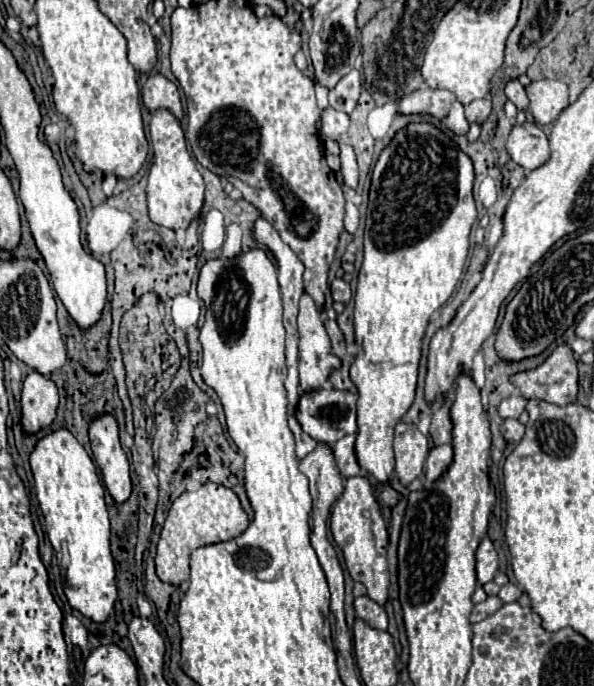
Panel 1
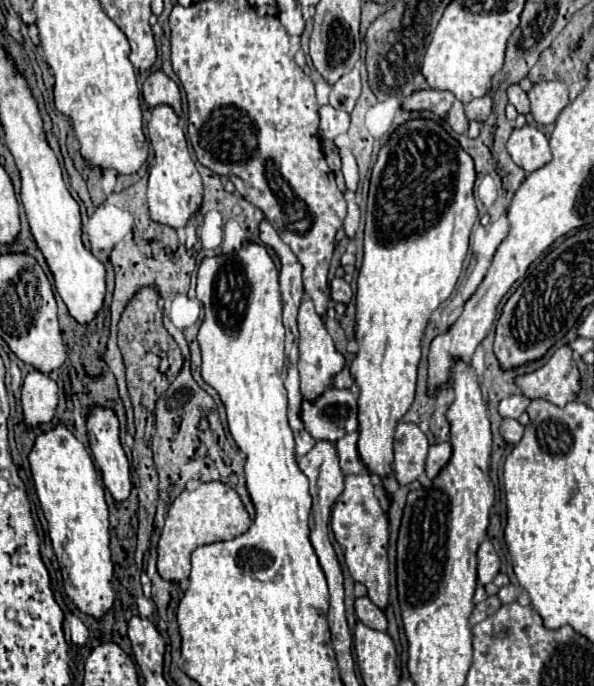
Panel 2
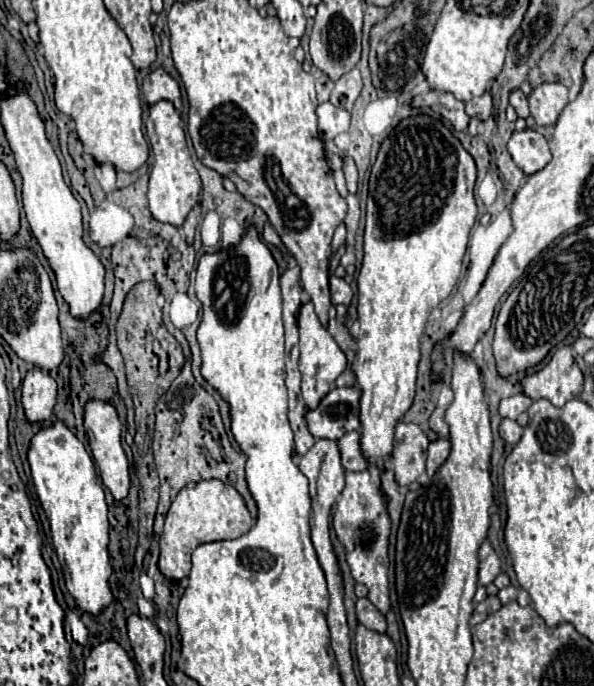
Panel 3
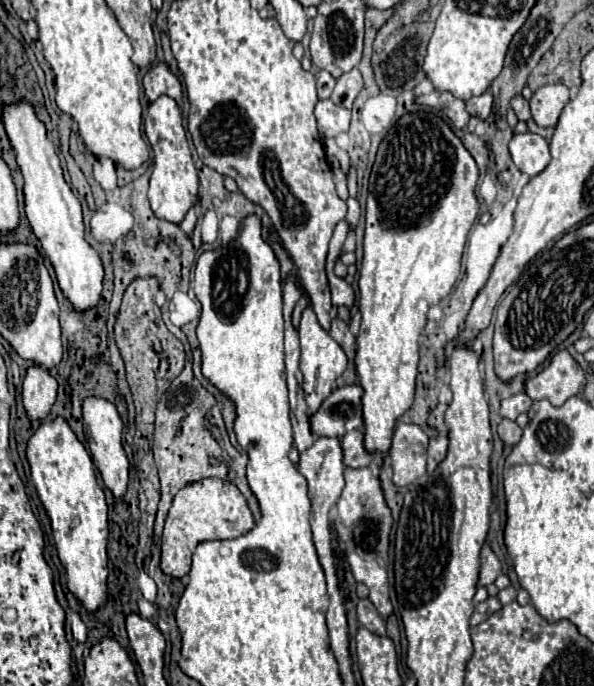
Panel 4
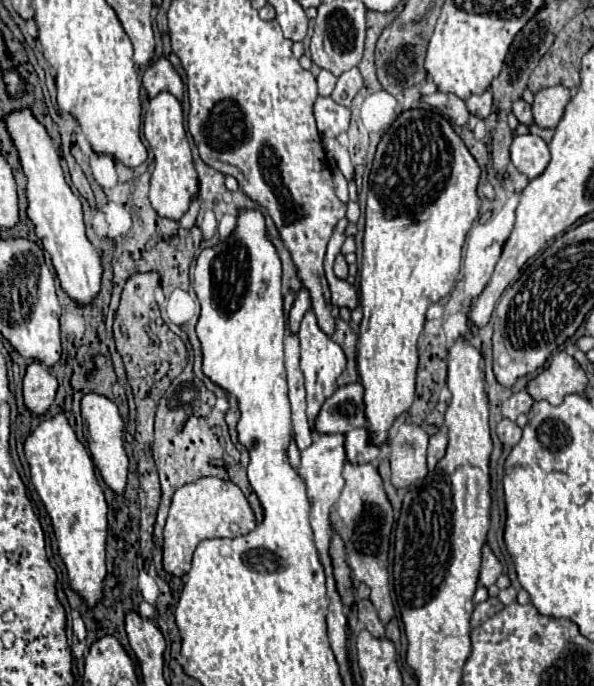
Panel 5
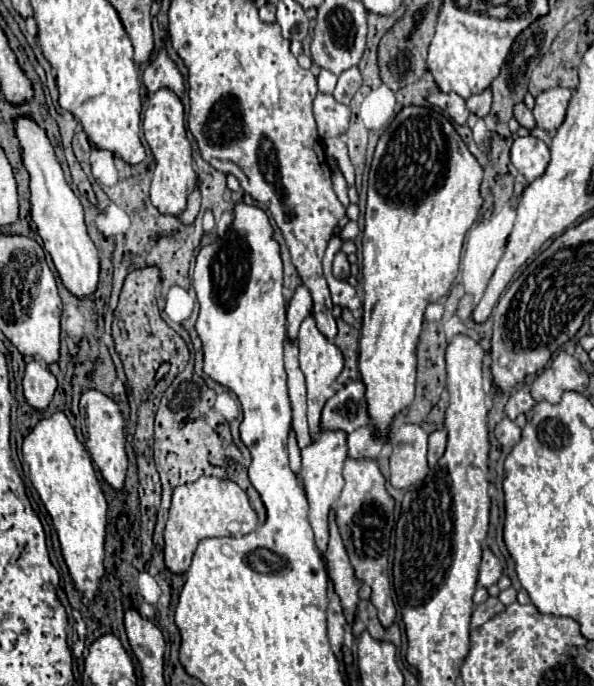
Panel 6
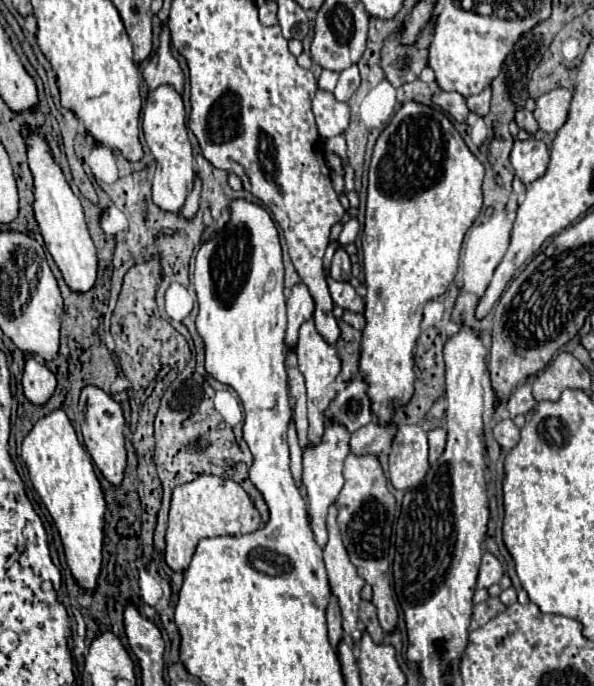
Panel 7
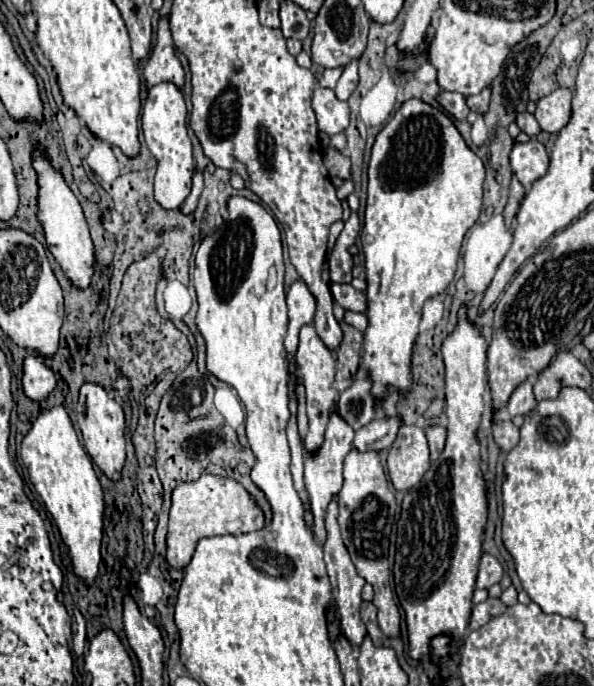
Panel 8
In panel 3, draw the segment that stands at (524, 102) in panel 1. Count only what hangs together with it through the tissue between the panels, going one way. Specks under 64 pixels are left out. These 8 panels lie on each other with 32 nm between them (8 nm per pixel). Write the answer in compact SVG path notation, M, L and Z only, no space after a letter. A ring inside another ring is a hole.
M520 90L512 92L510 104L514 106L514 110L516 110L516 114L518 114L520 118L528 118L528 116L530 116L530 110L528 110L528 98L526 98Z

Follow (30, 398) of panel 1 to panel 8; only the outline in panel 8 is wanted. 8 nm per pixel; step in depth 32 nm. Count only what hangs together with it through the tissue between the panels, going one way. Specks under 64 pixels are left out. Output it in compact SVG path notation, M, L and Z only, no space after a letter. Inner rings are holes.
M26 356L22 386L30 400L40 402L54 390L56 378L54 372L38 356Z

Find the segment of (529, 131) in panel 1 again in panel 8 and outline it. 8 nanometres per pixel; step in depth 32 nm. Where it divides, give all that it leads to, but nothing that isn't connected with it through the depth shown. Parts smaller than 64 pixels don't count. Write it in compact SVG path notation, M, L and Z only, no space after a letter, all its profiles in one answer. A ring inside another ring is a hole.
M534 138L528 140L526 144L514 144L510 152L510 166L520 184L524 188L530 188L530 184L542 178L548 170L546 148Z

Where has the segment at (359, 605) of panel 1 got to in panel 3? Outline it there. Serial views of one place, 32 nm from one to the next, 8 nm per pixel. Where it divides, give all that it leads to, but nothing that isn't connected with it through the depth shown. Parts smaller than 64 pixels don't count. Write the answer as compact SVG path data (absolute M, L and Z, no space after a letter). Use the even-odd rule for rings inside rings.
M360 598L356 602L356 616L358 616L358 622L368 630L374 630L380 634L386 632L386 618L378 612L378 608L368 598Z

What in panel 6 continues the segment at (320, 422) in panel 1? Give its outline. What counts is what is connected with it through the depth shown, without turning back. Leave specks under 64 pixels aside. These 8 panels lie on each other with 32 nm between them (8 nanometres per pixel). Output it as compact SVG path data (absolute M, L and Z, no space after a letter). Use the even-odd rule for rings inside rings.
M354 380L338 390L322 412L322 430L340 428L344 432L354 432L370 422L366 404L366 386L362 380Z

